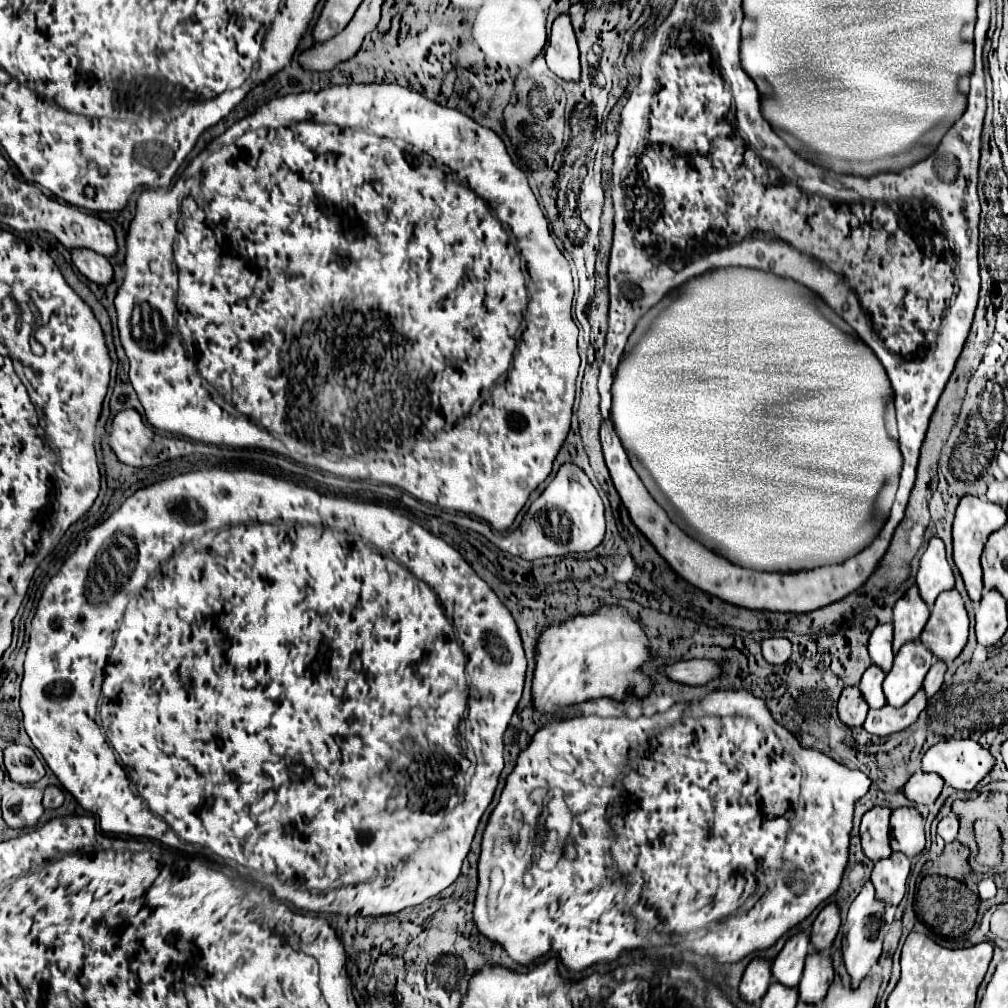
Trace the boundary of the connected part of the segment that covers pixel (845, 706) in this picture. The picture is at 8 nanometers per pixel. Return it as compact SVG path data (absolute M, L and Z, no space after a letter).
M845 687L839 697L839 703L837 703L837 713L839 713L841 721L847 727L861 727L867 717L867 711L869 711L869 707L867 707L865 699L861 697L861 693L857 691L857 687Z

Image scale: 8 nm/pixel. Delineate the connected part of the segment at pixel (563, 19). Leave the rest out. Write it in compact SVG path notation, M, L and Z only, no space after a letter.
M559 15L549 33L549 41L545 47L547 67L565 81L579 81L581 67L579 67L579 49L577 39L571 27L569 15Z

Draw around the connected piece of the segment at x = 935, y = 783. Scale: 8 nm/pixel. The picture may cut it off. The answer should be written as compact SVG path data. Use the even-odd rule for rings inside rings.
M913 773L911 779L905 783L903 793L915 805L931 805L943 789L943 781L935 773Z

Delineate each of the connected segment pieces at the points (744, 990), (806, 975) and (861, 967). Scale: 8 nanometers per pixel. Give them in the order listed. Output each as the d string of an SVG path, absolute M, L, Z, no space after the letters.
M753 959L747 965L743 979L739 983L739 997L745 1003L759 1001L767 993L769 981L771 981L771 963L765 959Z
M811 953L807 955L805 961L805 971L801 977L801 983L797 985L799 989L799 1001L807 1005L817 1005L825 999L827 989L833 981L833 965L829 957Z
M865 883L865 887L861 889L861 893L857 895L857 899L851 903L847 919L843 923L843 963L845 969L851 977L851 987L857 989L857 985L871 973L873 965L879 961L881 957L881 945L883 945L883 913L885 913L885 905L881 901L875 899L875 889L869 883Z

